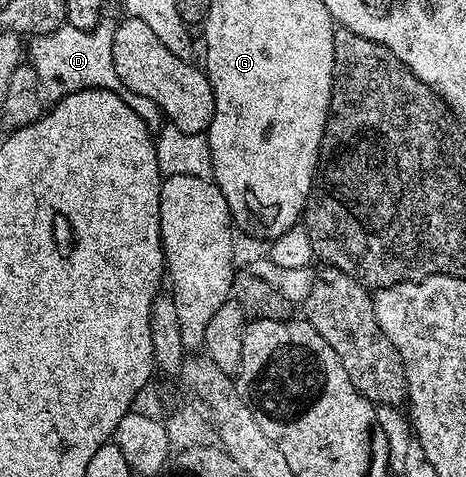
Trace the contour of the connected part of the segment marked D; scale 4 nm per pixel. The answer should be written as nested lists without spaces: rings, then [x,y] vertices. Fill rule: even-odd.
[[[109,21],[99,22],[95,30],[81,30],[64,25],[50,34],[39,34],[28,46],[28,64],[36,72],[40,89],[47,99],[57,100],[77,90],[123,89],[112,62],[115,27]]]

